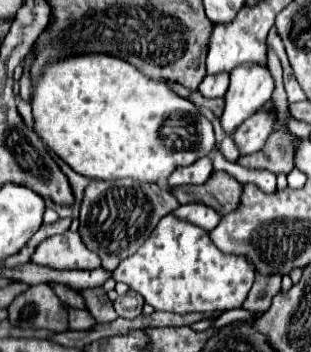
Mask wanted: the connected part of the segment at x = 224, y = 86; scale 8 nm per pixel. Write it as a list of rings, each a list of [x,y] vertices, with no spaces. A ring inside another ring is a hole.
[[[228,74],[218,76],[206,76],[200,84],[200,94],[206,98],[222,98],[228,90]]]

